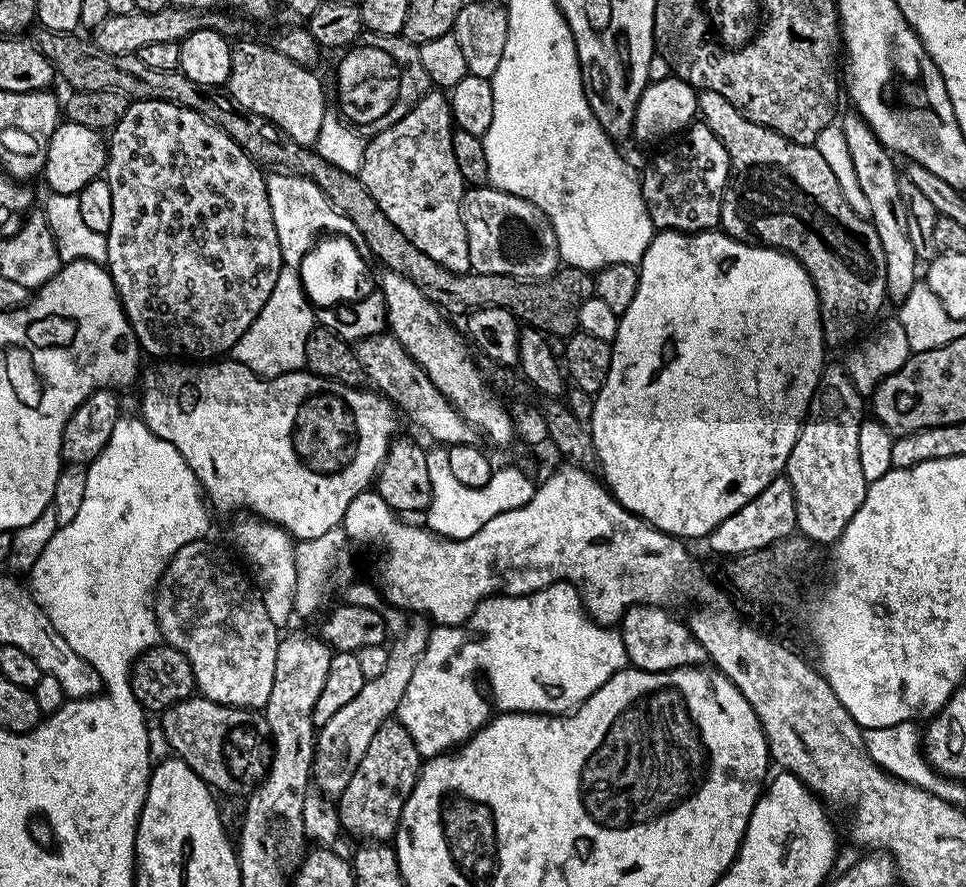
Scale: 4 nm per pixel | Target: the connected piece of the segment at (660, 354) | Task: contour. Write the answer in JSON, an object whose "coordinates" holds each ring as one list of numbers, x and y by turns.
{"coordinates":[[722,230,657,231,638,267,638,290,634,294,634,302,630,302,627,310,619,316,618,334,616,339,611,341,610,374,606,374,602,390,595,393,593,400,596,401,592,404,590,431,596,447,599,471,604,471,603,483,614,499,627,512,632,512,667,536,691,542,699,536,700,539,708,537,714,526,718,526,718,522,726,522,726,518,730,518,734,510,742,510,742,506,746,506,750,498,762,494,762,490,770,486,772,479,787,469,794,442,804,424,804,417,808,414,808,407,826,363,820,303,812,279,794,257,787,252,779,252,777,248,745,244,744,241,735,240]]}

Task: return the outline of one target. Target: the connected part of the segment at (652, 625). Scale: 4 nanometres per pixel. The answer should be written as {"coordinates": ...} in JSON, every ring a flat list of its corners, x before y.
{"coordinates":[[639,604,625,614,618,631,624,639,631,667,647,672,669,672,675,668,691,668,705,663,705,648,683,619,675,620,664,606]]}

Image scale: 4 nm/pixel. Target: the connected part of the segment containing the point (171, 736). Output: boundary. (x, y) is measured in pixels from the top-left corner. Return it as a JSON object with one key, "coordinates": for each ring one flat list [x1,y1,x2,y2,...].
{"coordinates":[[193,694,168,707,159,720,164,727,165,742,176,751,173,753,217,793,247,797,256,791,268,773,272,761,272,735,266,718,259,711,231,708]]}

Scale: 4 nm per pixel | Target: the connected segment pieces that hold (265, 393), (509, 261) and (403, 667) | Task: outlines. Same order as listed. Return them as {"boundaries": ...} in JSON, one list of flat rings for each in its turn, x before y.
{"boundaries":[[[216,358,211,362,160,362,157,364,160,365,153,372,148,372,144,376,144,393,140,396,141,413,139,412,144,425,151,432,156,432,158,438,170,442,170,446,174,446,174,450,178,450,178,454,182,454,182,458,190,466,193,476,200,479,203,495,215,511,216,508,220,512,232,512,235,508,245,508,248,511,245,513,251,514,261,521,280,525,296,542,306,538,318,538,321,534,326,534,326,530,334,530,343,525,344,515,350,502,354,502,354,498,358,498,358,494,369,491,370,485,376,479,377,472,380,471,380,463,388,453,388,445,397,435,397,409,387,396,375,390,364,392,363,387,351,388,342,382,315,376,313,372,307,370,281,371,276,374,280,376,274,377,273,380,263,380,262,377,255,376,251,372,248,364,239,364,235,358]],[[491,186,482,188,465,187,460,203,462,222,466,226,466,242,470,246,470,262,473,272,482,274,502,274,519,280,544,280,561,267,558,238,554,226,544,218,539,210,526,198,518,198]],[[427,619,413,620,416,621,396,641,393,639,387,645,388,657,382,674,378,674,378,678,365,680,362,690,358,690,358,695,351,702,346,702,346,706,342,706,342,710,338,710,330,722,319,725,316,756,312,760,312,778,315,787,320,787,319,791,325,797,339,798,350,783,350,778,354,778,354,770,358,770,358,762,362,762,378,726,395,717,396,707,402,702,402,694,406,694,406,686,410,686,410,678,414,678,414,670,426,650,430,635]]]}

